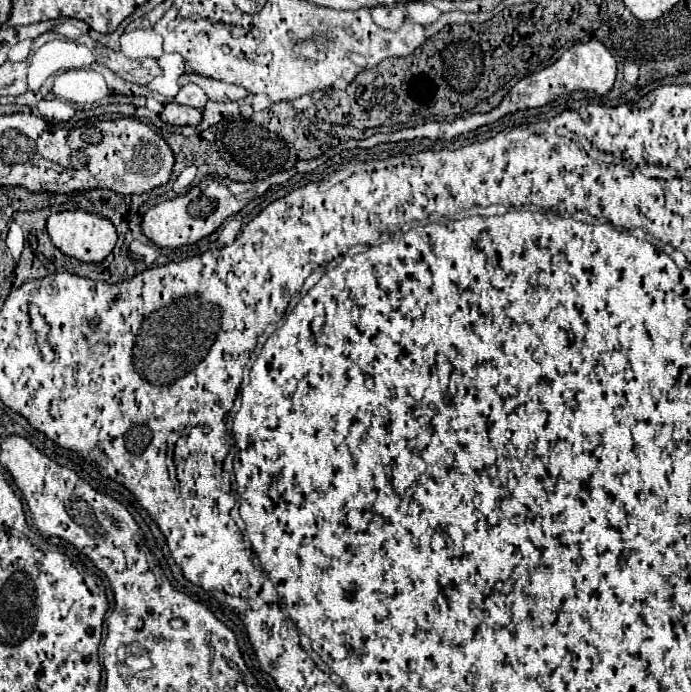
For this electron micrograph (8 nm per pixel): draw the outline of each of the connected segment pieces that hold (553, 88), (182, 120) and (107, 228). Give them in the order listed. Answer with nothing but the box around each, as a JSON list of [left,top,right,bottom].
[[442,41,616,139],[160,101,202,125],[48,211,116,263]]

